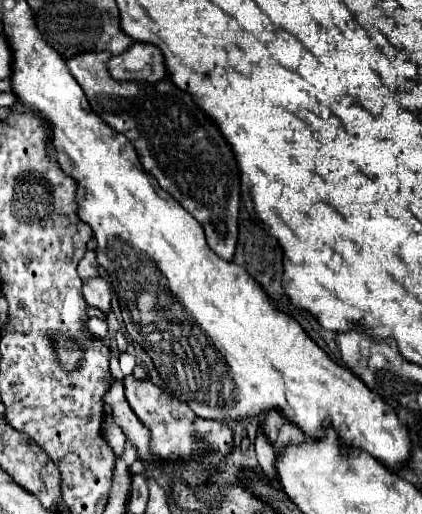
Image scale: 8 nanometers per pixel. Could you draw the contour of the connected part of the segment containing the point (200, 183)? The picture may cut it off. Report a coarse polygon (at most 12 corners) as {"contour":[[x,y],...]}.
{"contour":[[111,54],[67,66],[101,120],[233,260],[231,144],[169,78],[115,82]]}

